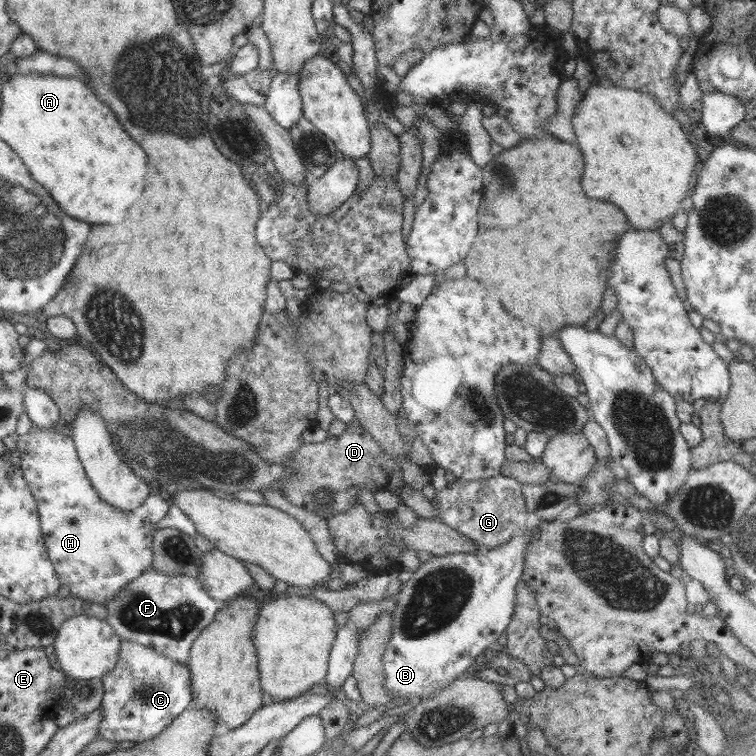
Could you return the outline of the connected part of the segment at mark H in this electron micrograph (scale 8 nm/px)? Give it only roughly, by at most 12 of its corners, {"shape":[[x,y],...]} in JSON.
{"shape":[[33,424],[22,476],[61,586],[104,605],[153,567],[170,506],[104,503],[72,437]]}

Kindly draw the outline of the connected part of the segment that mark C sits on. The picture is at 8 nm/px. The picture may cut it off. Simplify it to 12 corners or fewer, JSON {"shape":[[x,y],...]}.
{"shape":[[122,640],[100,737],[135,745],[192,706],[187,663]]}

